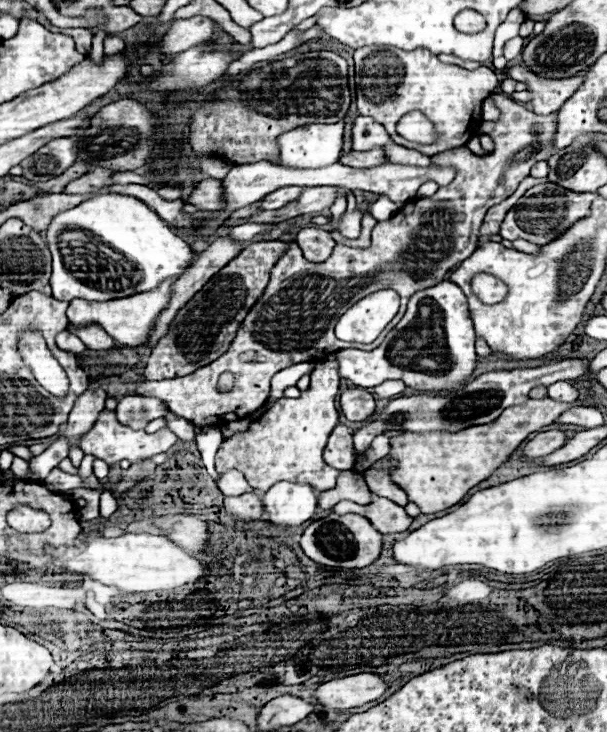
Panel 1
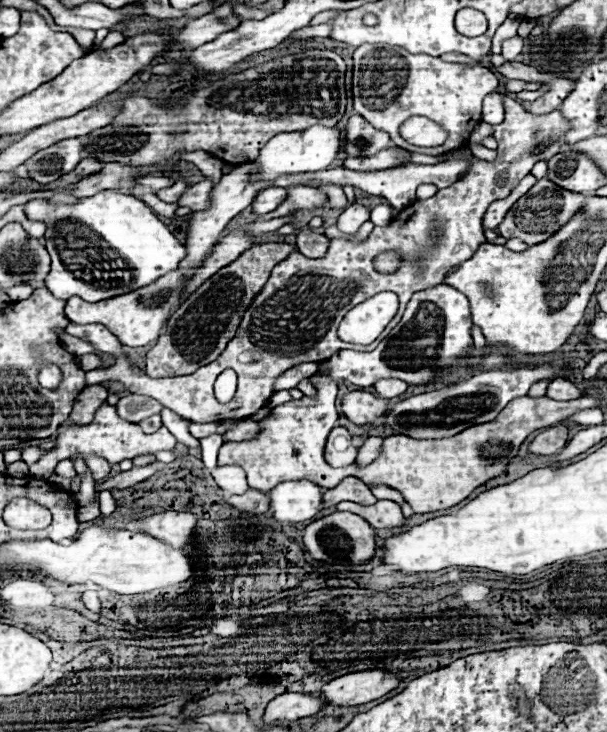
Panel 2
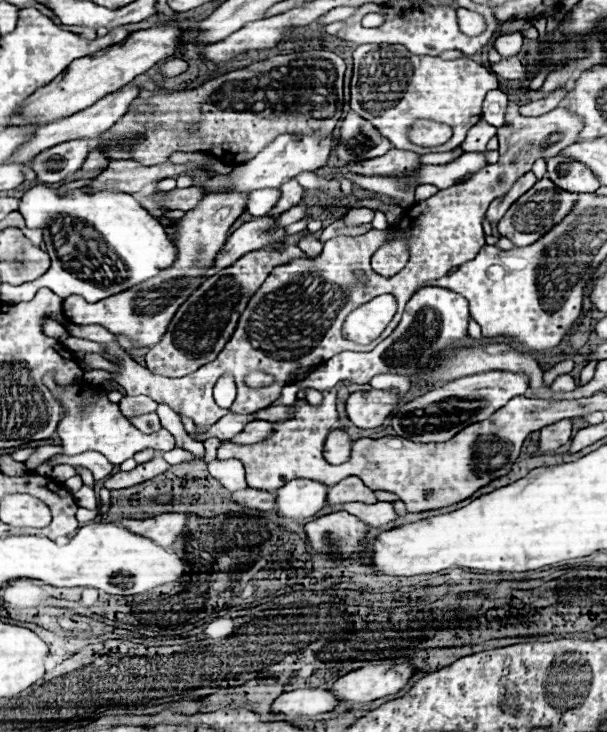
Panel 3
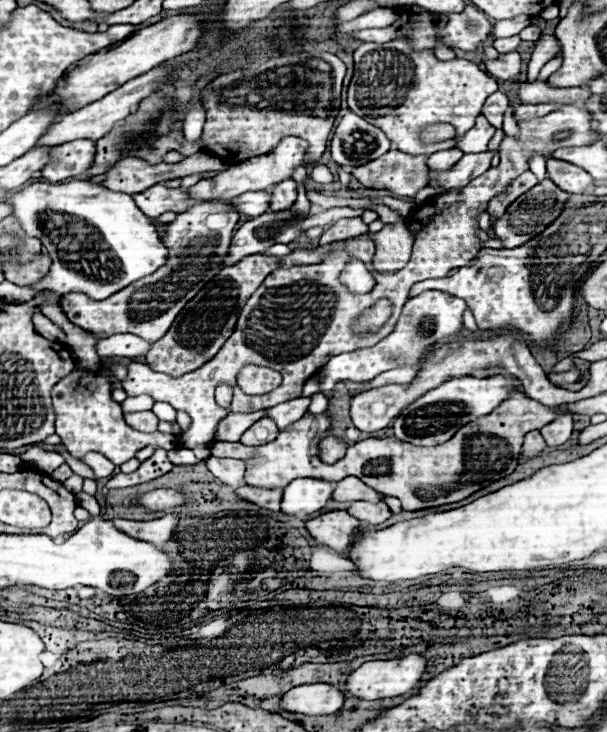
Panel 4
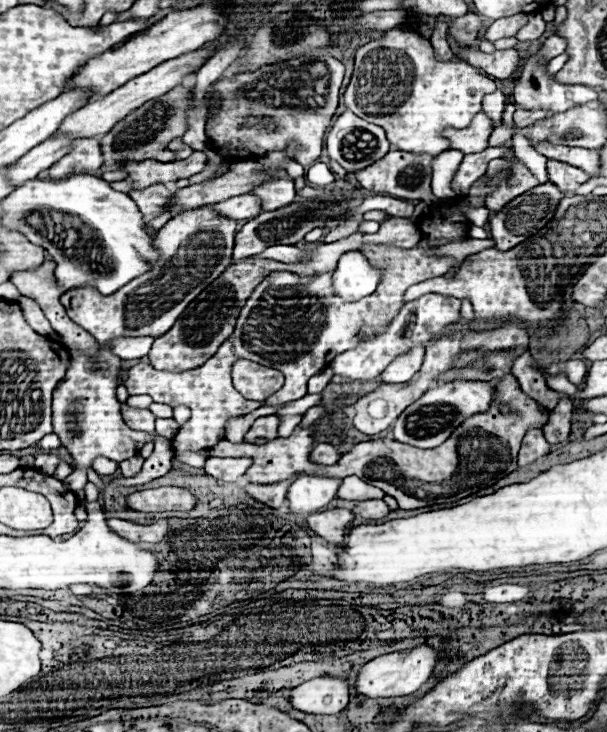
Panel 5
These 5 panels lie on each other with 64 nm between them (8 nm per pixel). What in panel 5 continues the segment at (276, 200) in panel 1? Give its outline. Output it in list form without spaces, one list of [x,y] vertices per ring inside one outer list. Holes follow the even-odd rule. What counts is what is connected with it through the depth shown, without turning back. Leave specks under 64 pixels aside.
[[[242,194],[240,198],[228,198],[228,202],[218,202],[214,210],[226,218],[242,220],[242,218],[254,218],[260,210],[260,198],[256,194]]]

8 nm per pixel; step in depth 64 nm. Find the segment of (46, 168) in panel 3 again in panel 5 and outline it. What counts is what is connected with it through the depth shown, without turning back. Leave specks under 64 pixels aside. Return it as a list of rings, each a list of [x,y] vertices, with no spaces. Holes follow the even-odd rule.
[[[76,138],[72,142],[72,150],[60,158],[60,162],[54,162],[52,168],[48,168],[48,176],[52,180],[66,178],[68,174],[94,174],[100,168],[102,154],[100,144],[96,138]]]

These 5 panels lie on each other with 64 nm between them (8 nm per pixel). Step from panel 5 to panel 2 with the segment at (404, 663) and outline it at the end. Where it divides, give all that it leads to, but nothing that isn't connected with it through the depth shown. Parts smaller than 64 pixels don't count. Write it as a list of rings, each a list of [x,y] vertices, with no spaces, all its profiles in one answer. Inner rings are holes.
[[[362,670],[340,676],[322,686],[322,696],[332,706],[360,706],[382,698],[398,686],[398,678],[384,670]]]

